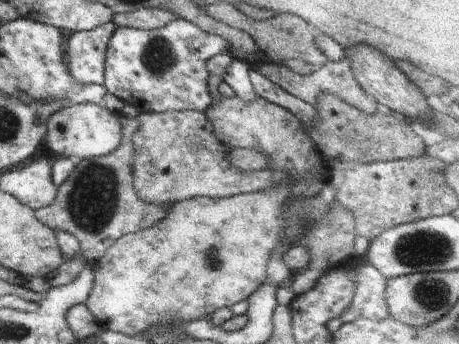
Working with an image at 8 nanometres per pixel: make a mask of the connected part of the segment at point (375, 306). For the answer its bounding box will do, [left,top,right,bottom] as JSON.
[338,256,389,323]

